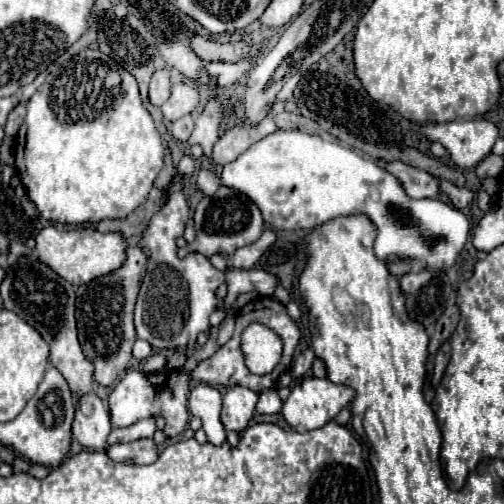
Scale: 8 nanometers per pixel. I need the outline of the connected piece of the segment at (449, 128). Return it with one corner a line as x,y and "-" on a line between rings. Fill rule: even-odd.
454,120
454,122
444,122
444,124
424,124
424,126
420,126
418,132
430,144
440,142
448,150
450,160
460,168
474,168
484,156
490,154
494,142
500,136
496,124
490,120

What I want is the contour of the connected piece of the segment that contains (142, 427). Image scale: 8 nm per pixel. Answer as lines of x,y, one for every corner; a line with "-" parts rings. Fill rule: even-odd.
152,416
138,420
136,424
124,428
124,430
112,430
110,434
110,444
118,444
118,442
132,442
132,440
140,440
140,438
152,438
156,430
156,422

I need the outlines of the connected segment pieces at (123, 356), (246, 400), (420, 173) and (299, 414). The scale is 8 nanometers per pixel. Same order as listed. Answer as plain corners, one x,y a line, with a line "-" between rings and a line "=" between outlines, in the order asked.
132,242
126,250
126,260
118,270
106,276
100,276
86,286
80,286
80,290
76,292
78,338
86,358
94,362
94,368
96,368
94,378
102,386
112,384
132,360
132,344
136,340
132,312
134,312
142,278
146,274
146,266
148,266
148,256
144,248
=
232,386
222,402
222,424
226,430
244,432
254,416
258,394
244,386
=
380,162
380,164
404,184
404,190
406,194
410,194
410,198
438,198
440,196
440,182
432,174
402,162
390,162
390,164
=
306,376
298,384
294,384
288,400
282,406
282,414
284,414
284,420
296,432
308,432
308,430
316,430
316,428
322,428
324,424
332,422
342,408
352,404
354,396
356,394
354,394
354,390
350,386
334,384
328,378
320,380
320,378
314,378
314,376

